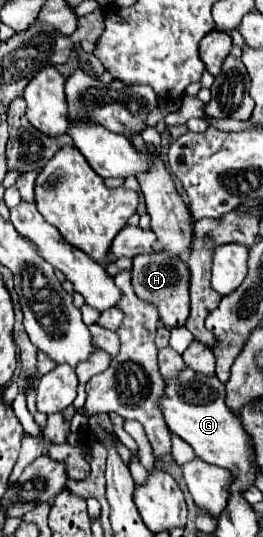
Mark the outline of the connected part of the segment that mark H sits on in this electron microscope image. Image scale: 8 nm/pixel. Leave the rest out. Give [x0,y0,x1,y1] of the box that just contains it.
[132,252,190,328]

